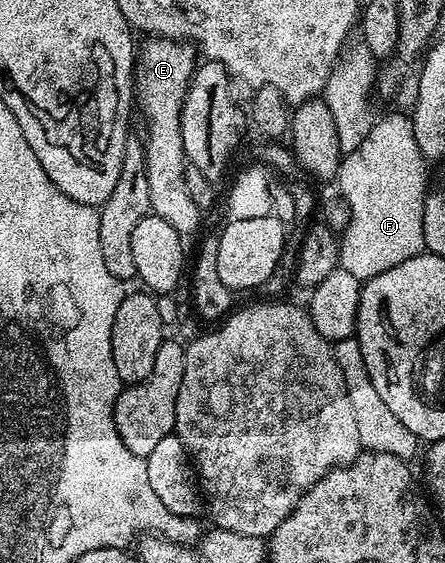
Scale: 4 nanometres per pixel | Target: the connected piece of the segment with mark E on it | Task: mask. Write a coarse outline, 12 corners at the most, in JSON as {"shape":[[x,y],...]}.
{"shape":[[146,39],[133,82],[147,113],[153,213],[180,236],[201,212],[185,184],[181,112],[197,50]]}

